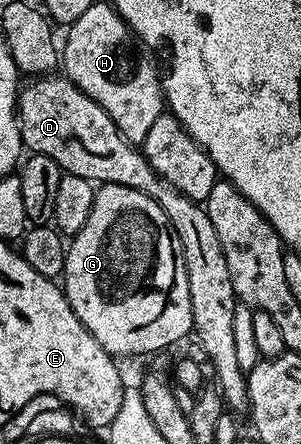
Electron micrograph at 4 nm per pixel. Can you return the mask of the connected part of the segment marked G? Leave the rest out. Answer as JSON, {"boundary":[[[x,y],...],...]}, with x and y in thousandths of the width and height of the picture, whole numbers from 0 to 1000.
{"boundary":[[[359,412],[316,423],[306,475],[292,475],[279,511],[229,536],[199,642],[252,718],[266,718],[319,773],[382,806],[525,795],[585,775],[601,759],[635,757],[645,721],[605,552],[538,468],[439,421]]]}

